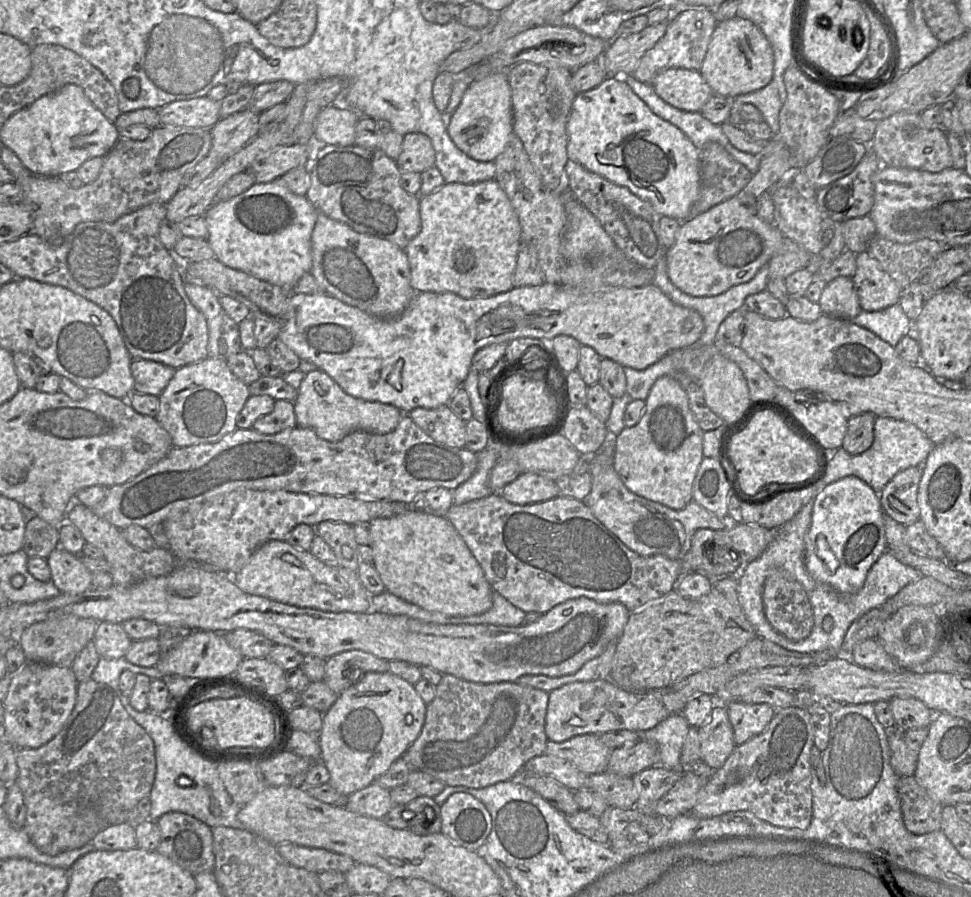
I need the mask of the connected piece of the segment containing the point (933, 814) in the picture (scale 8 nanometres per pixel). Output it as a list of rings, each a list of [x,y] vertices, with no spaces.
[[[901,776],[897,783],[903,821],[916,835],[941,831],[943,805],[933,800],[912,776]]]

